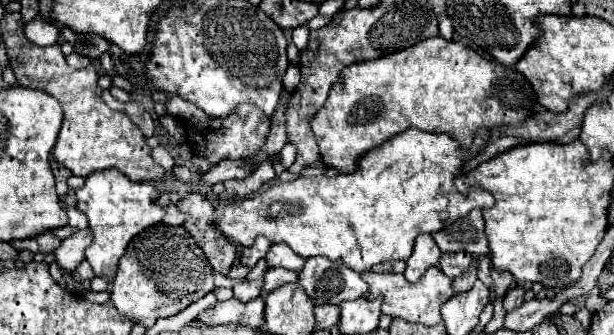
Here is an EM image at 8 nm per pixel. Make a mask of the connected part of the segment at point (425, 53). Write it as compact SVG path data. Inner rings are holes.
M435 36L401 52L347 66L341 72L341 78L337 78L335 86L331 86L325 108L321 108L309 124L319 144L321 162L339 174L347 174L353 172L357 158L399 134L401 130L419 128L425 132L449 132L459 140L461 146L469 146L473 142L473 134L479 128L517 126L523 124L535 110L535 92L513 66L489 62L461 42L451 42Z

